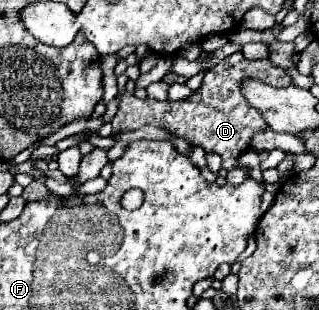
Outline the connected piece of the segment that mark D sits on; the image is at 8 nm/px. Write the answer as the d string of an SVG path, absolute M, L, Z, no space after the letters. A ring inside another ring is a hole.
M235 52L221 60L217 66L213 66L205 78L199 90L195 90L185 100L153 100L153 98L137 98L135 94L123 92L117 96L119 110L113 118L113 132L119 128L125 130L137 130L145 124L153 124L159 128L165 128L173 132L179 138L185 138L191 146L201 146L205 152L215 152L223 160L237 160L249 146L251 138L263 130L267 130L267 122L263 120L261 112L255 112L255 108L247 106L247 100L243 100L241 84L245 78L261 80L263 84L271 86L291 86L293 78L285 68L275 66L271 60L247 60L241 52ZM251 72L251 74L245 74Z

